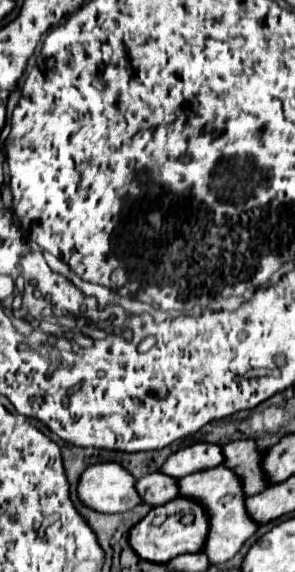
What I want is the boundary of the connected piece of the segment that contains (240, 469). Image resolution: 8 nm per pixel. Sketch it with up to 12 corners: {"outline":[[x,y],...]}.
{"outline":[[254,440],[222,446],[222,466],[242,478],[246,496],[268,488]]}

